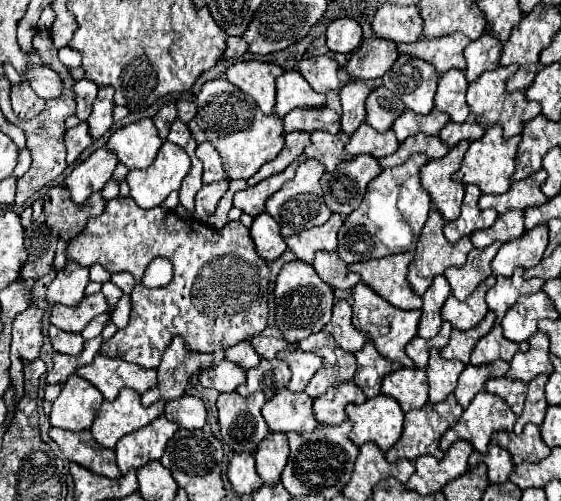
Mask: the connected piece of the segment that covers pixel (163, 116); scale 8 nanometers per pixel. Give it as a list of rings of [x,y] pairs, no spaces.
[[[175,100],[163,104],[163,108],[153,116],[153,122],[155,122],[155,126],[157,126],[157,130],[159,130],[159,136],[161,136],[163,140],[165,140],[165,136],[167,136],[167,132],[169,132],[169,126],[171,126],[171,122],[173,122],[175,118],[177,118]]]

